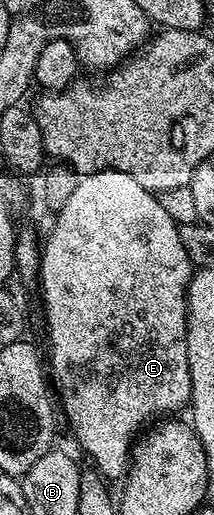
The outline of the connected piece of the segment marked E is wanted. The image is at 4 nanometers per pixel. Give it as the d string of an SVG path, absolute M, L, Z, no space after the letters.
M108 169L107 171L99 171L98 173L84 174L83 187L78 187L78 189L68 197L67 204L65 204L62 209L56 210L55 217L57 217L57 222L54 223L53 230L49 233L49 238L47 238L46 241L44 238L43 241L43 248L41 250L41 272L39 274L41 297L45 300L45 325L49 328L49 357L47 353L47 365L51 370L51 381L55 386L55 393L59 398L60 408L61 405L65 408L65 417L69 420L69 429L73 432L74 439L81 444L82 451L85 452L91 460L93 460L92 468L106 479L112 479L112 477L118 477L118 479L121 479L126 476L127 470L131 464L133 442L138 434L140 434L146 426L150 423L156 422L158 419L165 419L170 415L180 414L177 412L179 412L184 405L186 408L186 406L190 404L191 371L189 370L189 364L187 363L187 339L185 338L185 330L187 328L187 294L189 291L189 280L193 278L195 266L187 255L187 247L183 247L183 239L181 238L181 231L177 222L171 219L171 215L167 215L167 211L163 211L160 196L150 193L148 189L139 187L139 183L135 183L135 179L131 179L131 175L127 175L123 171Z

